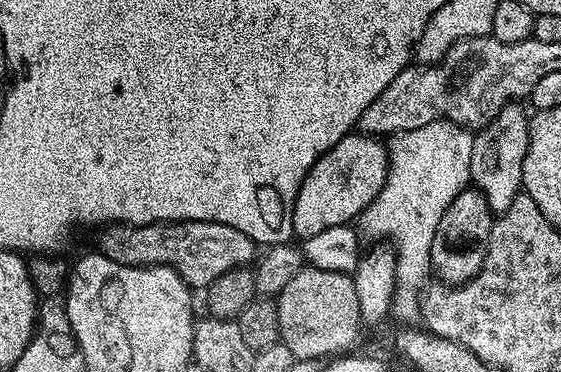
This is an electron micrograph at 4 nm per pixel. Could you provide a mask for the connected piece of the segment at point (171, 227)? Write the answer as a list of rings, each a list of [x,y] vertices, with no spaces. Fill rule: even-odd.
[[[157,221],[151,225],[111,223],[101,226],[97,233],[97,252],[103,253],[108,259],[125,265],[167,265],[176,270],[194,291],[205,290],[207,285],[224,275],[224,271],[249,266],[256,257],[256,246],[251,237],[244,235],[244,231],[236,231],[236,227],[215,221]]]

